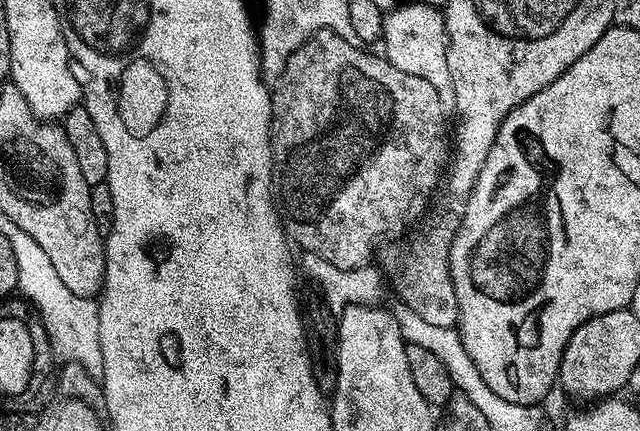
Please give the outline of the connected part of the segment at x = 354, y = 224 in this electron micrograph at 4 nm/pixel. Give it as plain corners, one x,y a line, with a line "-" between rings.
323,29
318,31
311,37
306,43
302,43
302,47
298,47
298,51
293,53
288,53
286,59
288,62
284,65
284,70
280,73
280,78
276,81
276,89
271,90
272,94
272,191
274,194
274,200
278,206
280,220
284,222
284,231
288,234
289,238
297,246
301,245
301,250
304,253
313,253
318,255
322,261
326,263
334,263
336,269
359,269
363,270
365,268
364,264
372,257
372,248
376,245
376,240
379,237
396,237
408,224
411,223
415,217
420,217
424,213
424,208
428,205
428,200
432,197
432,192
436,189
436,184
441,184
442,178
446,173
446,166
450,161
450,125
444,122
444,101
445,98
432,86
431,81
426,79
418,79
418,75
406,75
406,71
398,71
398,67
394,67
388,62
383,56
377,55
375,57
372,53
363,53
360,49
359,44
342,39
342,35
337,33
332,33
328,29

